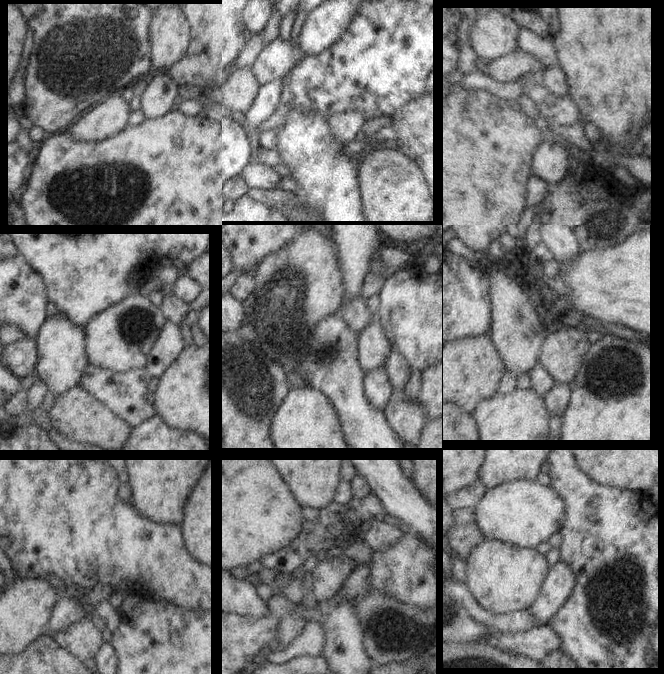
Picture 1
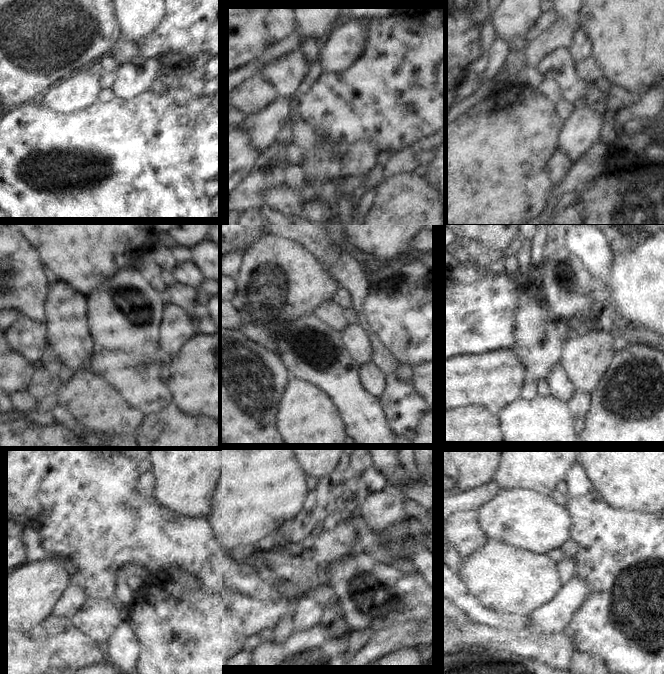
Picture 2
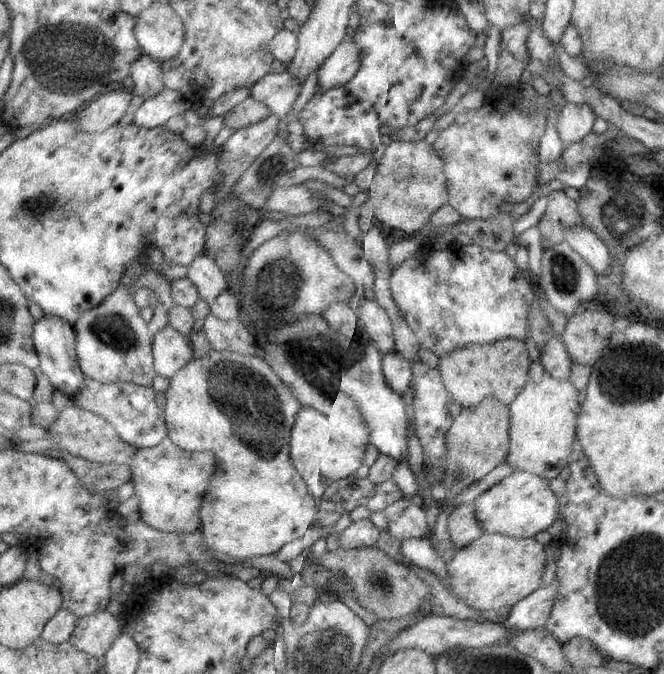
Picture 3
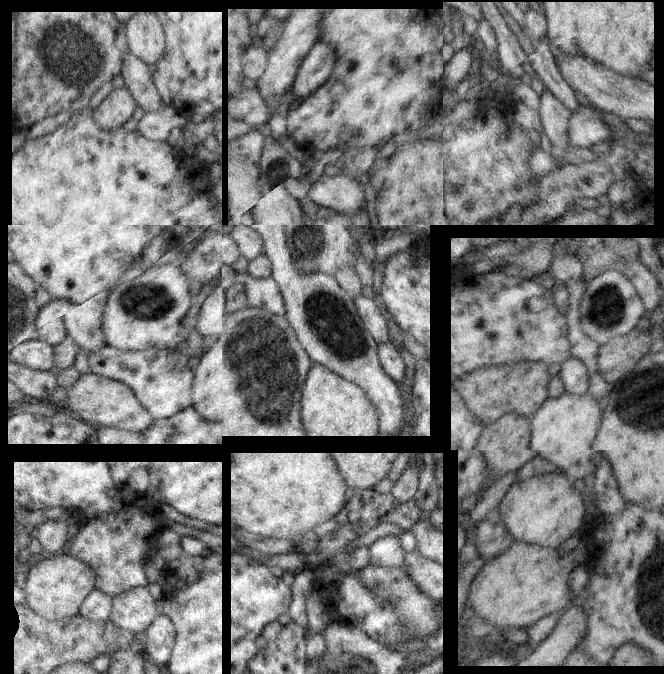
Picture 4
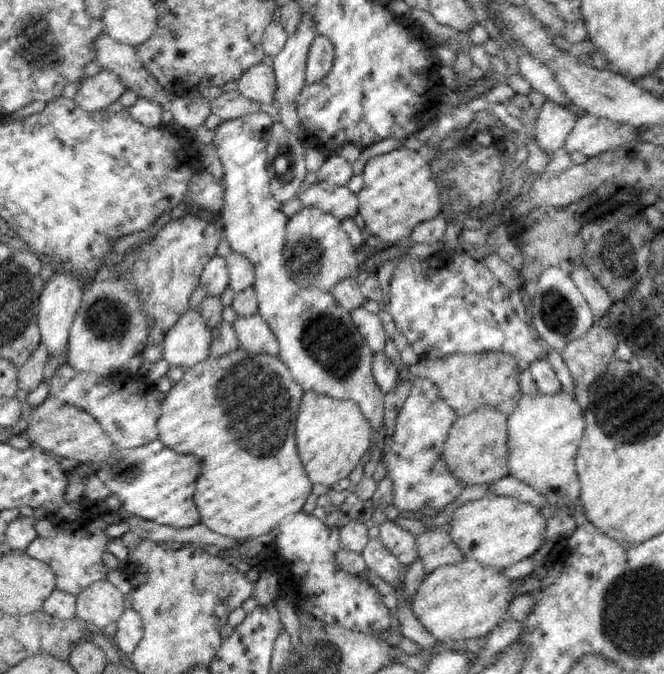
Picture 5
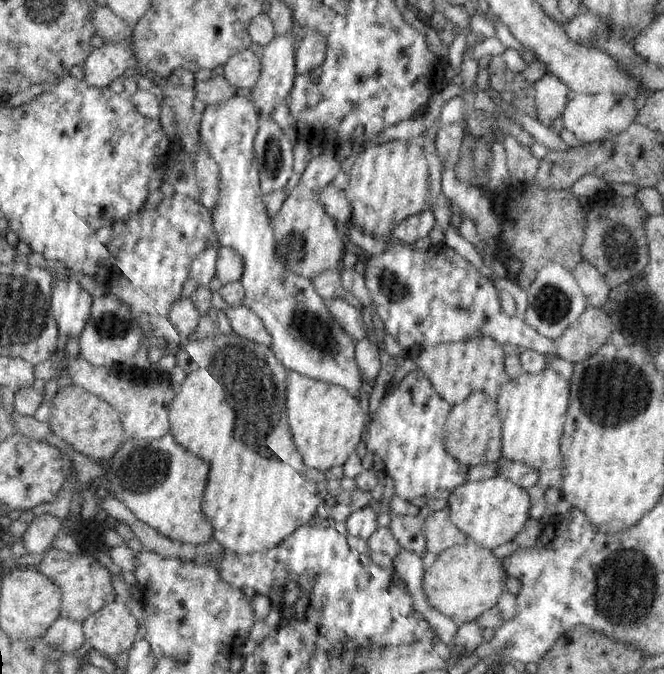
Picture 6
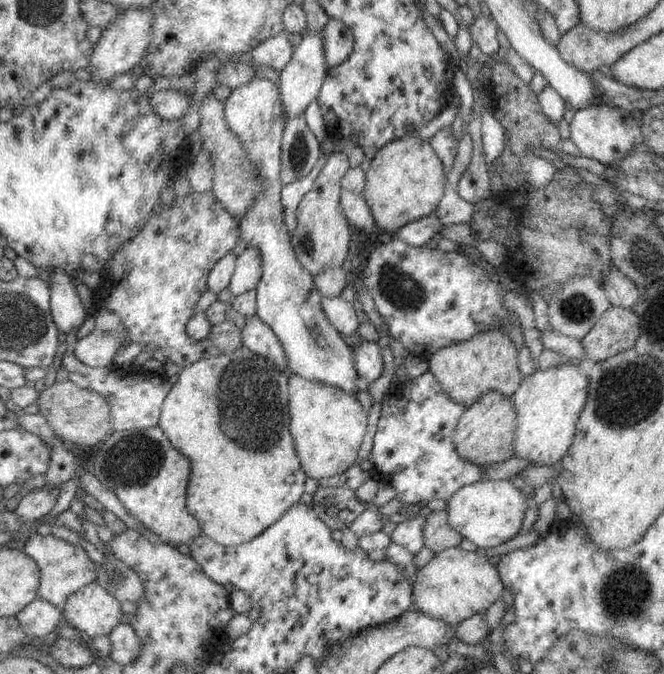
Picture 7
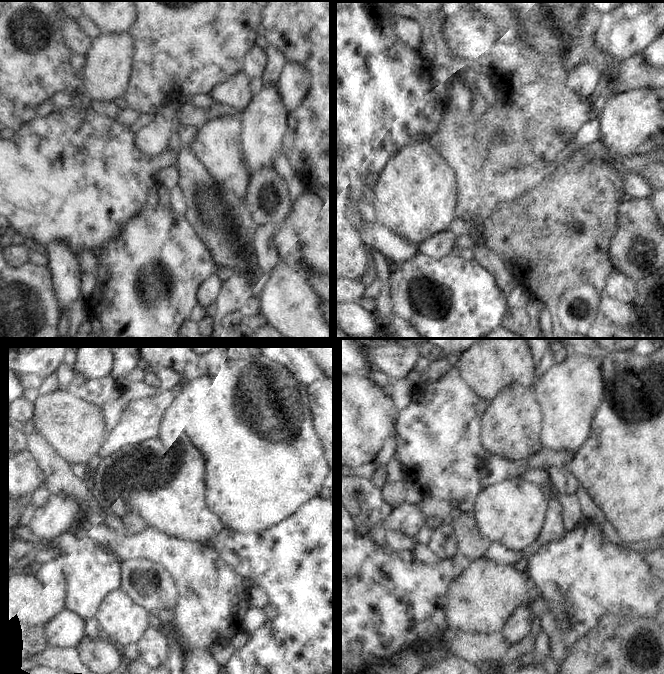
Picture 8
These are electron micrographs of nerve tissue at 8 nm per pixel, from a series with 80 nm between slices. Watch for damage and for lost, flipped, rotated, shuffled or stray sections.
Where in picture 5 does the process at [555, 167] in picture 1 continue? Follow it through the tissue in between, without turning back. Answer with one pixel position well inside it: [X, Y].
[591, 136]

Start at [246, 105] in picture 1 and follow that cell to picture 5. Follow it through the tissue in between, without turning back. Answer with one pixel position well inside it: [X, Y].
[230, 106]

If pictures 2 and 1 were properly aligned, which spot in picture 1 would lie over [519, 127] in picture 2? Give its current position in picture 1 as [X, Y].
[494, 138]

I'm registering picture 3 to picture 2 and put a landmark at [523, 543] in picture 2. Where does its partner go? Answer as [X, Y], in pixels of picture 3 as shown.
[519, 530]

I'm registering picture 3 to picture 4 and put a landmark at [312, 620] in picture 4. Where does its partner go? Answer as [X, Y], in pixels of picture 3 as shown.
[296, 600]

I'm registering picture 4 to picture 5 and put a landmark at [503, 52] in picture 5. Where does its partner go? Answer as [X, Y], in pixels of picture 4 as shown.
[489, 35]

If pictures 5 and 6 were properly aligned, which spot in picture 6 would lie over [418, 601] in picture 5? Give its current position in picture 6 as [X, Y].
[431, 583]

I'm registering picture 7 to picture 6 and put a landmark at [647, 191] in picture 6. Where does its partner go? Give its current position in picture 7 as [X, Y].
[663, 201]

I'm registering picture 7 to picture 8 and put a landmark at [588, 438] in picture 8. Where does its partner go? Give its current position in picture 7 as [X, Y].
[570, 443]

